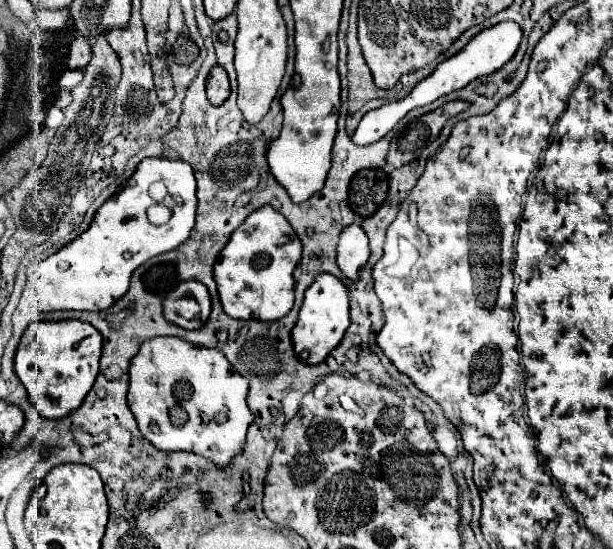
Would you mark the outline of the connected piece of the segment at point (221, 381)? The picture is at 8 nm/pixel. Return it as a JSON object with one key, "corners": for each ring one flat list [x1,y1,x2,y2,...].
{"corners":[[154,337,144,341,130,361,128,407,138,421,140,433,160,451,190,451,212,459,216,465,228,465,242,451,246,431,254,419,246,405,248,379,238,375,228,359,216,349,196,347,176,337]]}

